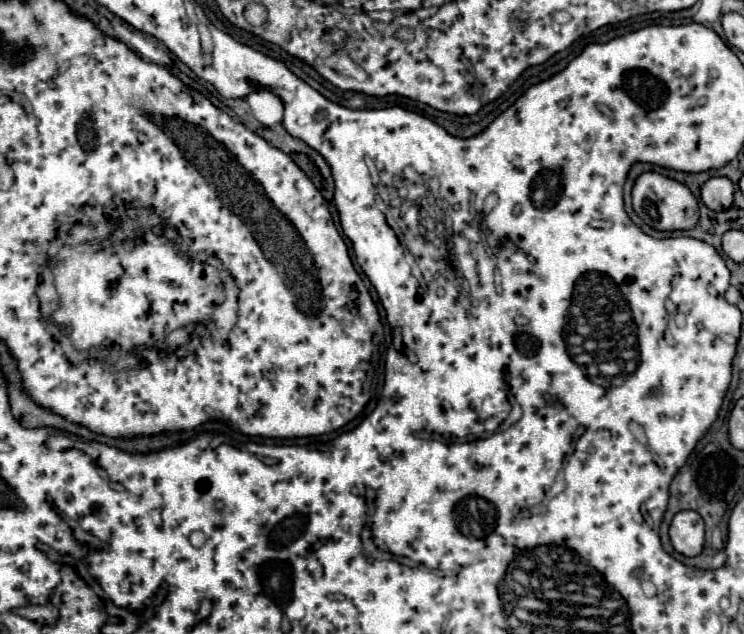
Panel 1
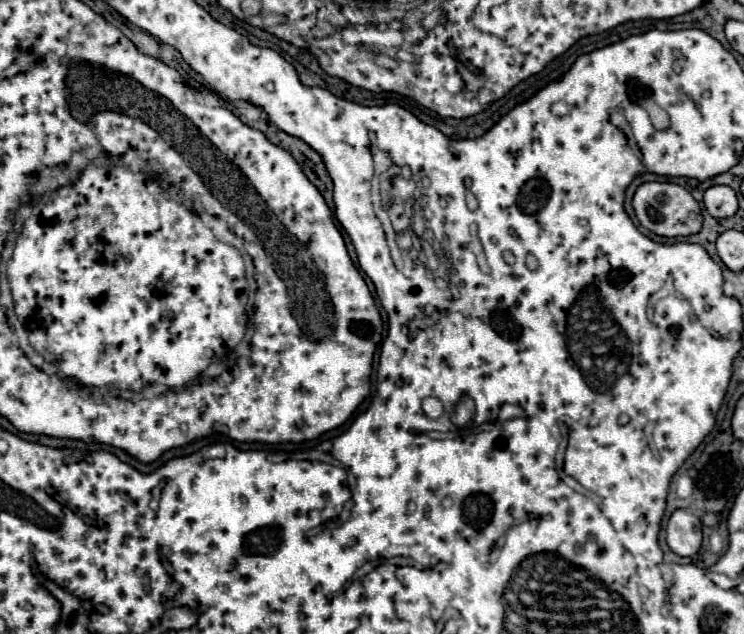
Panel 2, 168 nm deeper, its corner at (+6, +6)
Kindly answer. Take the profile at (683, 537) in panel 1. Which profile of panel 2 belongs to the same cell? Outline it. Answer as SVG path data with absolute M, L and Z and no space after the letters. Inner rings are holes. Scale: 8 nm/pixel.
M676 510L666 526L668 546L678 556L694 556L702 544L702 522L688 510Z

